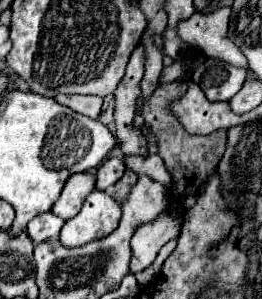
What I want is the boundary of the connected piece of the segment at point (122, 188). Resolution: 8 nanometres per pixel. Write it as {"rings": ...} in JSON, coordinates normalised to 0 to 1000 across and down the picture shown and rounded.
{"rings":[[[481,565],[473,592],[443,612],[443,672],[458,686],[481,672],[481,659],[489,659],[489,645],[496,645],[496,632],[504,632],[511,612],[519,612],[519,579],[504,579],[496,565]]]}

